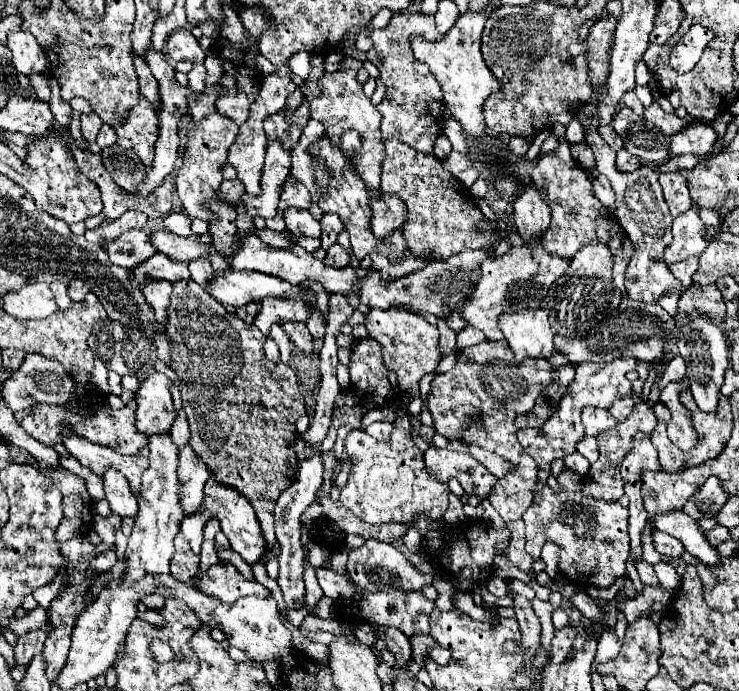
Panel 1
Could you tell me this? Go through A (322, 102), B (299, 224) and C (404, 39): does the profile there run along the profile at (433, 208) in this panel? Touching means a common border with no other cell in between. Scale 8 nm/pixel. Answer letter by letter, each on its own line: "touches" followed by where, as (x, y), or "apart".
A: touches (382, 162)
B: apart
C: touches (408, 145)

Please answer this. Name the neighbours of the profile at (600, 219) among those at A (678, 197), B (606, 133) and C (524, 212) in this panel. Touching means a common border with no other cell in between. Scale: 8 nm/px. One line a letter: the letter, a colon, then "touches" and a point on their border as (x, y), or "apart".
A: apart
B: apart
C: touches (546, 205)

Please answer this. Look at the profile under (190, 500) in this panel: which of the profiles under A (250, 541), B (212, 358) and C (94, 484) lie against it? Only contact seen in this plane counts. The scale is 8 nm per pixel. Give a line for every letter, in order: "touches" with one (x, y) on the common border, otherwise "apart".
A: touches (202, 498)
B: touches (200, 457)
C: apart

